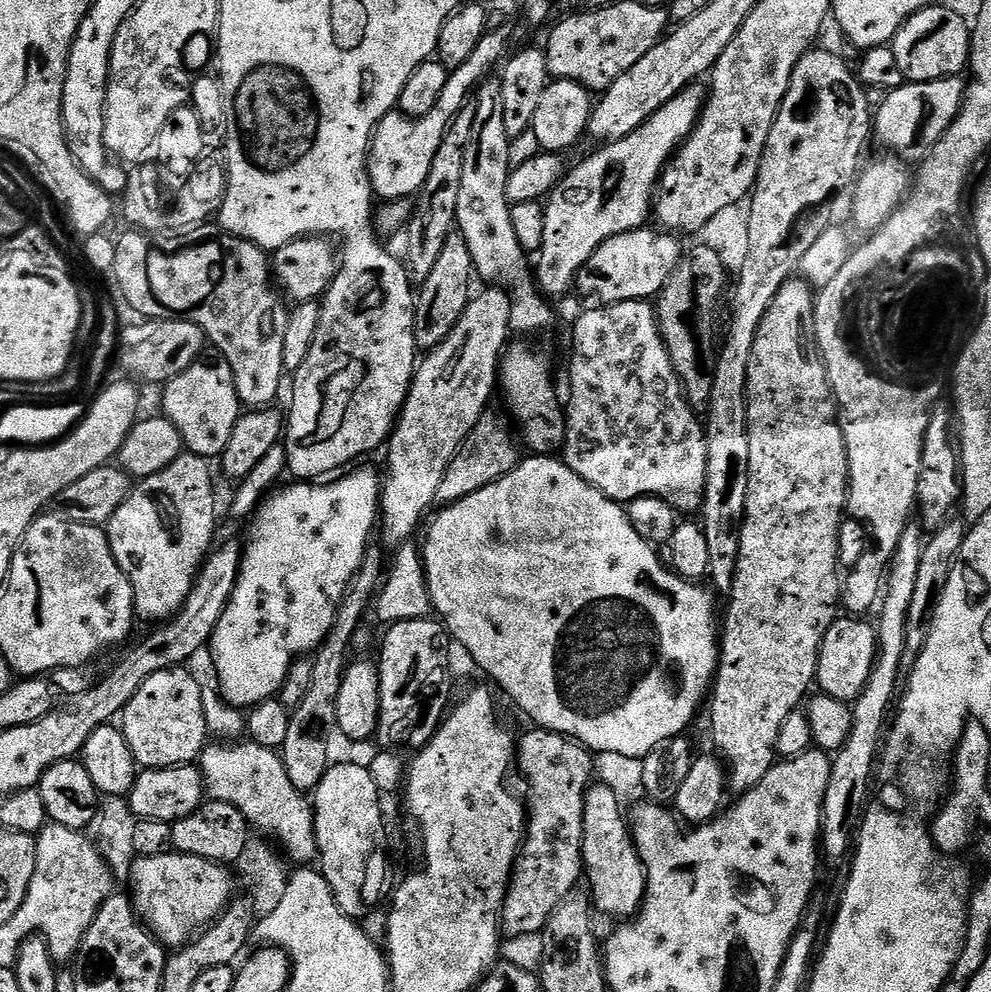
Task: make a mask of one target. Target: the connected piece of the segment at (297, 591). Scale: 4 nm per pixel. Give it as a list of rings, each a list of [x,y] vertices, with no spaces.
[[[360,468],[357,472],[349,471],[347,474],[349,476],[341,475],[339,478],[332,478],[329,479],[327,482],[292,482],[296,484],[292,484],[289,488],[284,488],[279,492],[279,490],[273,491],[271,495],[267,497],[261,503],[260,507],[256,509],[254,515],[251,517],[250,523],[252,523],[252,529],[248,532],[248,541],[243,541],[242,544],[242,555],[240,557],[240,573],[238,574],[238,578],[236,579],[236,589],[234,590],[234,594],[230,598],[230,602],[226,606],[226,610],[222,614],[222,618],[218,622],[218,626],[214,630],[214,634],[212,635],[212,639],[210,641],[210,649],[213,654],[214,658],[214,665],[217,666],[217,682],[218,682],[218,689],[220,694],[224,697],[224,699],[228,702],[228,704],[232,705],[233,708],[239,710],[248,710],[251,709],[253,704],[261,704],[263,700],[270,700],[273,699],[279,693],[281,686],[284,684],[284,679],[287,676],[287,672],[291,668],[292,661],[295,660],[297,657],[306,656],[312,653],[315,653],[316,649],[319,648],[322,641],[326,638],[326,634],[330,634],[330,630],[334,626],[334,618],[338,614],[338,605],[342,602],[342,598],[344,597],[344,591],[348,589],[348,583],[352,581],[354,578],[354,574],[357,570],[362,566],[362,558],[365,554],[368,553],[370,547],[370,541],[368,539],[371,538],[372,532],[374,536],[374,529],[377,527],[378,524],[378,517],[381,514],[381,506],[380,506],[380,494],[382,491],[382,476],[375,472],[372,468]]]

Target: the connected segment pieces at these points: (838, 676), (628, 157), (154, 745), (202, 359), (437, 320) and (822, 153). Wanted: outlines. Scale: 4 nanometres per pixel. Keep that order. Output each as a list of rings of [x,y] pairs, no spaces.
[[[837,618],[826,630],[826,634],[820,643],[820,653],[816,663],[815,683],[820,684],[819,691],[823,695],[842,700],[855,702],[863,692],[872,668],[877,660],[876,629],[864,618]]]
[[[693,82],[679,92],[674,98],[670,98],[670,102],[666,102],[666,106],[662,106],[660,109],[644,123],[640,128],[634,129],[626,138],[621,140],[614,140],[608,143],[605,143],[603,146],[597,147],[600,148],[597,150],[593,156],[588,156],[584,161],[581,162],[577,168],[569,167],[564,173],[563,180],[556,185],[556,188],[553,192],[547,196],[546,203],[544,204],[544,221],[546,222],[546,230],[542,230],[542,246],[540,247],[538,253],[538,259],[540,261],[535,261],[534,264],[534,276],[538,281],[541,289],[545,293],[551,294],[553,292],[553,297],[559,298],[565,294],[571,293],[573,291],[574,285],[577,283],[580,272],[583,271],[585,266],[590,262],[590,258],[594,254],[594,250],[598,250],[598,246],[602,246],[602,242],[606,242],[610,238],[614,238],[618,234],[623,232],[629,232],[635,228],[645,227],[649,223],[650,213],[654,208],[654,197],[656,195],[657,187],[660,183],[660,174],[663,172],[665,166],[669,164],[672,157],[675,156],[677,148],[687,140],[689,134],[696,129],[696,123],[700,121],[700,114],[704,111],[704,102],[706,99],[706,88],[703,83]]]
[[[183,666],[155,672],[130,698],[122,713],[122,731],[141,769],[176,768],[180,764],[195,765],[210,735],[203,716],[201,688]]]
[[[209,351],[200,355],[184,373],[165,383],[162,391],[164,391],[163,415],[167,416],[169,422],[178,430],[183,447],[193,456],[220,458],[231,440],[235,424],[242,415],[242,405],[234,386],[234,374],[230,362],[226,362],[226,358],[219,352]]]
[[[458,230],[451,231],[440,250],[430,274],[421,283],[417,293],[415,314],[415,344],[419,351],[429,352],[441,344],[461,320],[472,297],[470,286],[474,281],[473,259],[470,250]]]
[[[809,50],[804,53],[804,56],[794,66],[794,74],[790,78],[790,86],[786,90],[784,95],[784,101],[780,104],[780,109],[776,115],[776,121],[774,126],[770,130],[770,138],[766,138],[766,146],[764,147],[764,153],[762,154],[762,162],[760,163],[760,169],[758,170],[758,178],[756,179],[756,186],[752,189],[750,197],[753,200],[750,213],[750,227],[749,227],[749,247],[744,266],[740,273],[738,273],[736,280],[736,288],[732,294],[732,302],[730,304],[730,320],[728,322],[728,328],[724,336],[724,342],[718,356],[718,360],[712,370],[712,384],[710,402],[708,403],[708,410],[704,418],[705,436],[707,438],[707,478],[704,483],[704,498],[703,506],[700,511],[700,524],[705,534],[706,542],[708,544],[708,575],[707,579],[712,582],[711,587],[717,592],[724,592],[723,594],[731,593],[733,586],[733,574],[736,572],[737,562],[737,550],[739,548],[739,539],[737,534],[737,526],[741,516],[744,512],[745,504],[745,491],[748,488],[748,464],[749,464],[749,440],[748,440],[748,402],[747,402],[747,386],[748,386],[748,370],[750,362],[750,354],[753,353],[754,338],[757,336],[758,326],[762,318],[765,316],[765,312],[768,309],[770,302],[777,296],[778,290],[781,286],[790,278],[793,273],[794,267],[799,265],[801,258],[808,252],[813,246],[814,242],[820,237],[820,234],[831,225],[832,216],[828,212],[816,212],[828,199],[831,198],[835,192],[840,192],[844,187],[851,185],[853,181],[857,179],[858,169],[861,167],[860,155],[864,152],[864,143],[870,140],[870,129],[874,124],[874,112],[870,107],[868,109],[868,96],[866,93],[865,85],[858,79],[857,73],[848,69],[848,64],[840,56],[835,56],[832,52],[816,52],[817,50]]]

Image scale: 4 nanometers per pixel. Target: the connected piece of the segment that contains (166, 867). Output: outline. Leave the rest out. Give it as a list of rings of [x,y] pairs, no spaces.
[[[169,850],[157,856],[136,856],[126,884],[132,887],[130,899],[147,929],[168,950],[179,950],[201,930],[208,927],[234,899],[232,876],[227,867],[215,860],[188,856],[184,852]]]

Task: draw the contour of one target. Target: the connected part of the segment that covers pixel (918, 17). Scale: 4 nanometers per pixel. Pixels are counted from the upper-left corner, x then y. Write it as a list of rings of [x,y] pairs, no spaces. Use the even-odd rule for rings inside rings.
[[[934,2],[928,8],[918,10],[898,30],[890,45],[896,67],[903,79],[910,84],[925,84],[935,80],[945,80],[951,76],[960,76],[969,67],[972,59],[972,28],[952,8],[943,8],[940,2]]]

